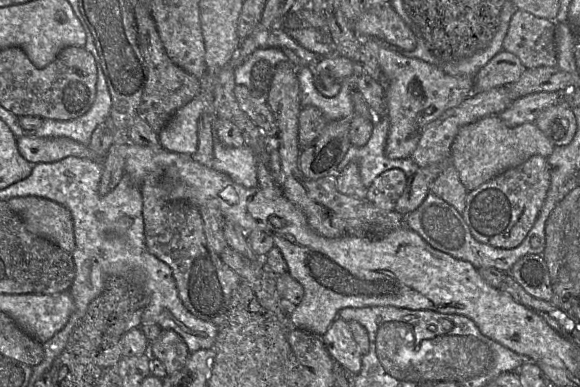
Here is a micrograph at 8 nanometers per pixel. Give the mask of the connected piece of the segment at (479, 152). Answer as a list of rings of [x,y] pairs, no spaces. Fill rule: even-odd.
[[[490,115],[460,128],[451,145],[450,158],[462,184],[470,192],[497,175],[523,164],[534,155],[548,158],[553,149],[552,142],[535,123],[508,127],[499,115]]]

